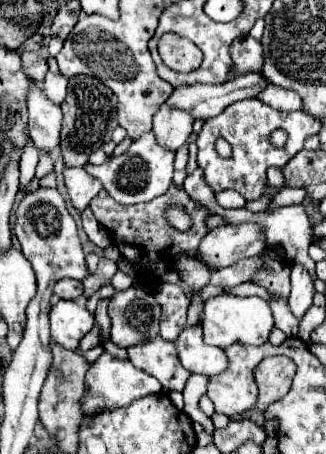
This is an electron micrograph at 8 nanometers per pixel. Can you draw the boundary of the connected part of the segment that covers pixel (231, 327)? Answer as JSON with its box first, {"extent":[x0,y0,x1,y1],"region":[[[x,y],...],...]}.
{"extent":[201,292,273,348],"region":[[[221,292],[219,296],[205,300],[201,314],[201,328],[203,328],[203,340],[209,346],[227,348],[235,342],[243,346],[261,346],[269,338],[269,332],[273,328],[273,316],[269,304],[263,298],[235,296],[231,292]]]}

